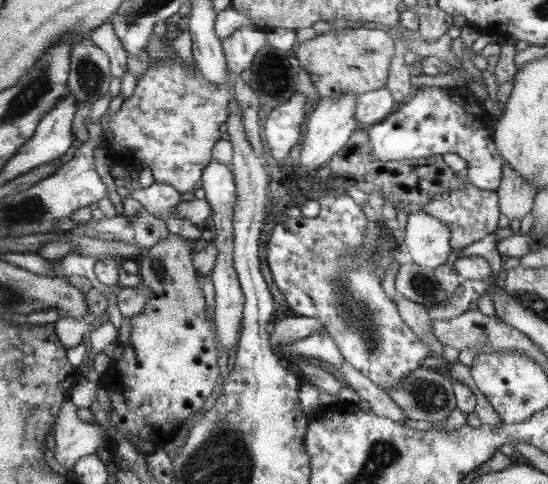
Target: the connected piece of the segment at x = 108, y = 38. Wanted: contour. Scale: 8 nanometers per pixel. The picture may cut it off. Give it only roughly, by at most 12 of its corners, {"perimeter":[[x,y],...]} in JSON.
{"perimeter":[[109,21],[89,37],[109,56],[110,72],[121,80],[128,53]]}

